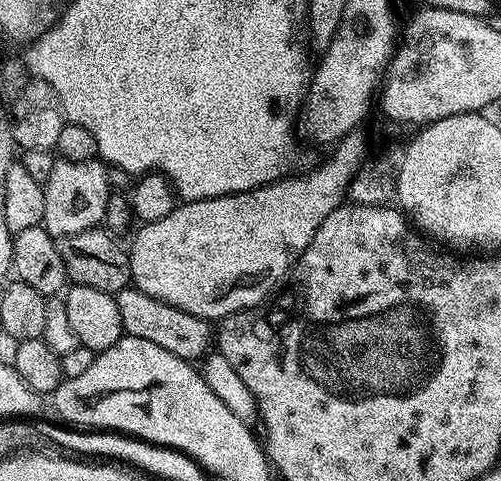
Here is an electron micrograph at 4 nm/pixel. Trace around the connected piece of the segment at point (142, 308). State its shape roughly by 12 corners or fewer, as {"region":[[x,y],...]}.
{"region":[[135,287],[115,294],[127,336],[189,363],[213,348],[211,320]]}

